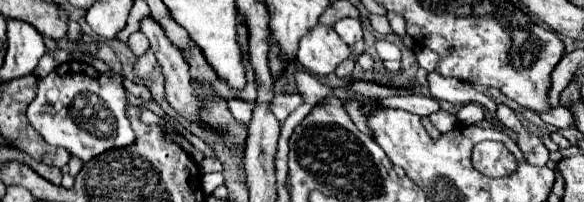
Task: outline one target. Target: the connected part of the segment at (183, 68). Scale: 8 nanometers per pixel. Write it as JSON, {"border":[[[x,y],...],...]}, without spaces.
{"border":[[[144,17],[140,21],[140,31],[148,37],[150,49],[154,51],[154,55],[162,67],[162,73],[166,77],[166,95],[168,95],[170,105],[186,119],[198,121],[200,119],[200,113],[198,113],[200,101],[192,93],[188,65],[182,59],[180,51],[166,39],[164,31],[160,29],[160,25],[156,21],[152,21],[152,17]]]}

